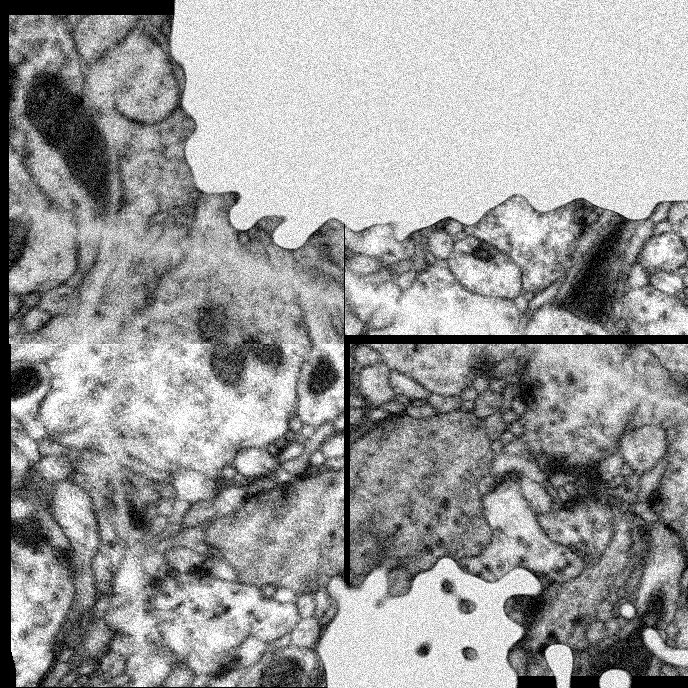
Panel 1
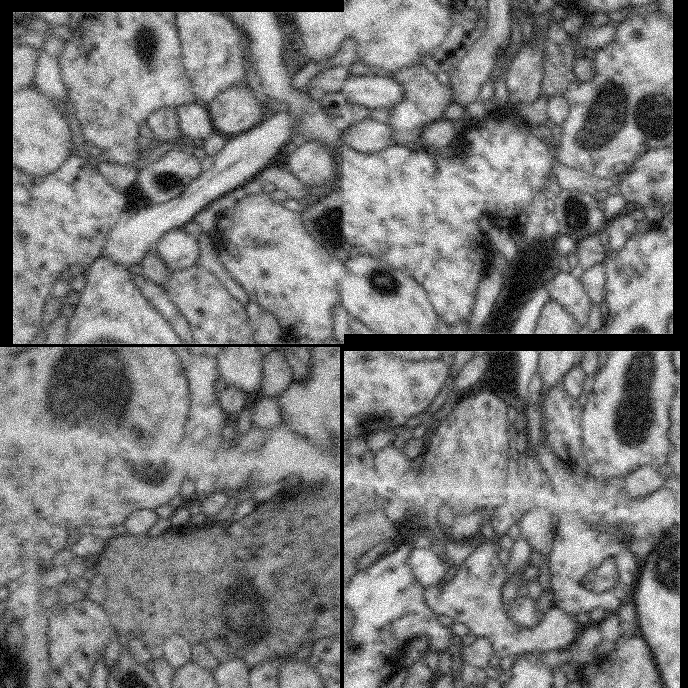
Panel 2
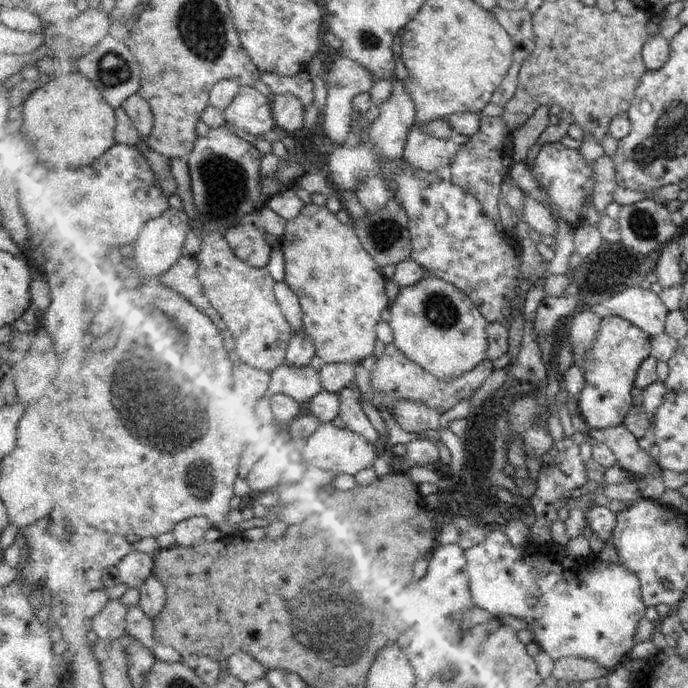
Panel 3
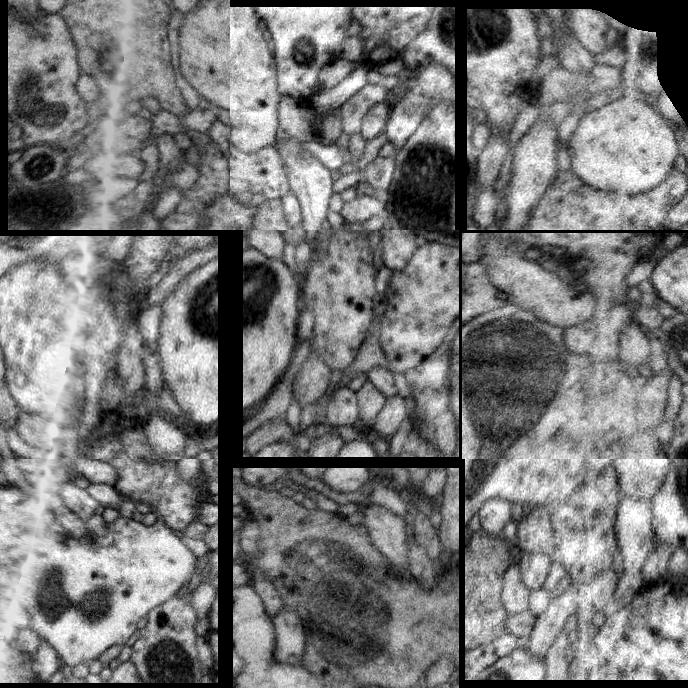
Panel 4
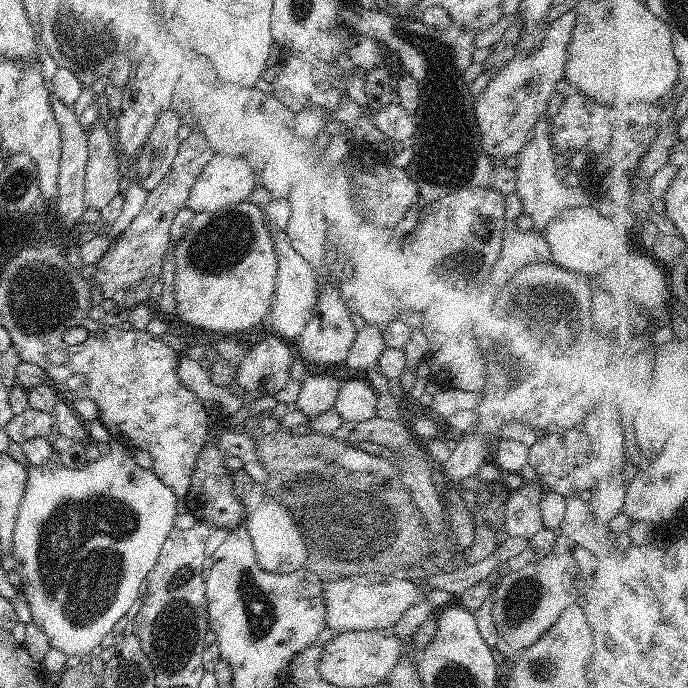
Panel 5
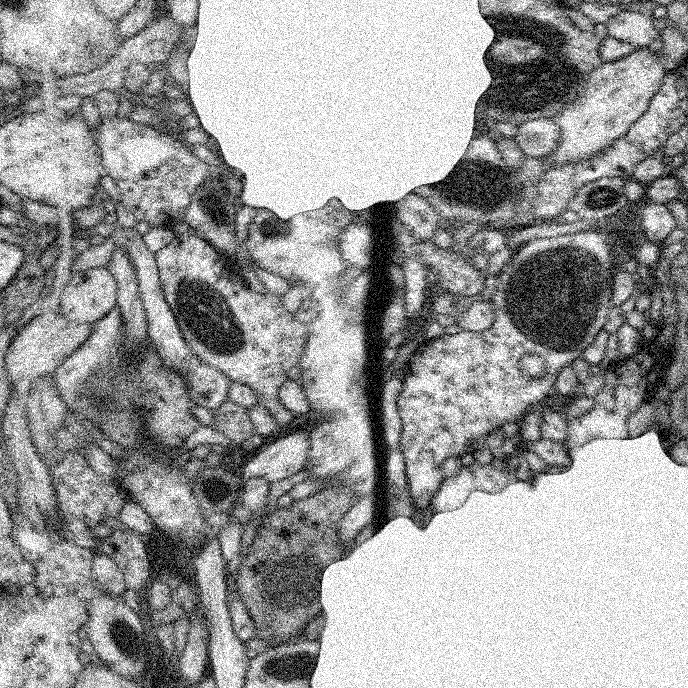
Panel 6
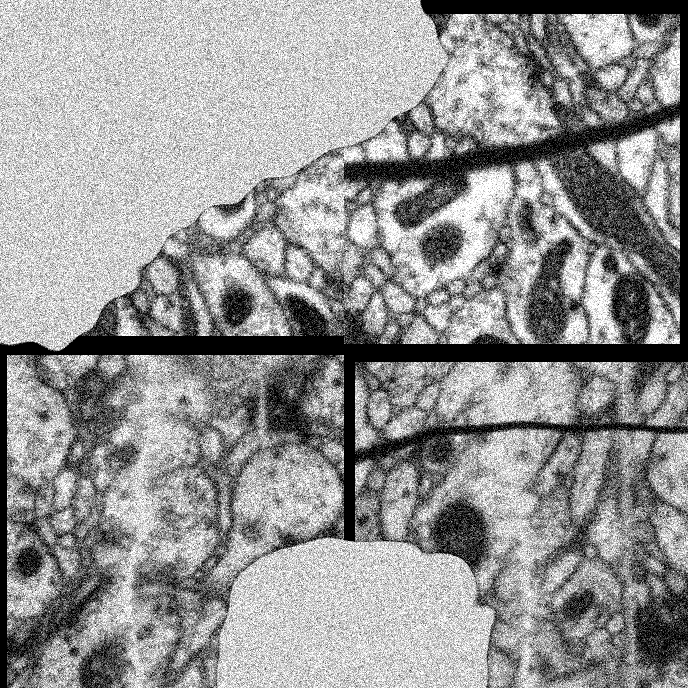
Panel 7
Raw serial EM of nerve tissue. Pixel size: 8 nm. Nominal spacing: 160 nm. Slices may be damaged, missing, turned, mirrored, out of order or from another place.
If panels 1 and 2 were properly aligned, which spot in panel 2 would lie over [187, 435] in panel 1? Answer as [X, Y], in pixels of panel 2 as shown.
[93, 496]

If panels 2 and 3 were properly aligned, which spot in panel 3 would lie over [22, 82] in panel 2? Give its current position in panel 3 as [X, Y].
[79, 64]

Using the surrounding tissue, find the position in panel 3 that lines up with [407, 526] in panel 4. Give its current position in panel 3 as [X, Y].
[272, 515]

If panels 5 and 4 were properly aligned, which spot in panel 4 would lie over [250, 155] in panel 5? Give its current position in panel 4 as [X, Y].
[263, 216]

